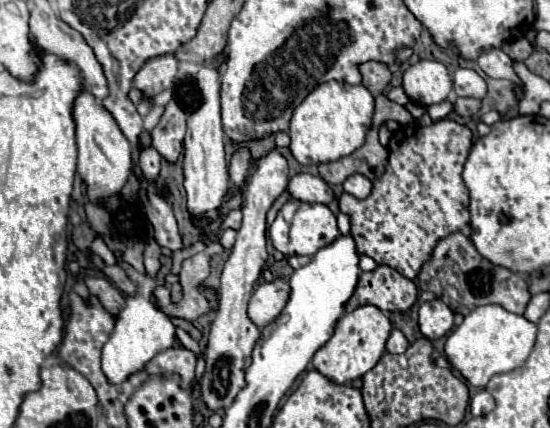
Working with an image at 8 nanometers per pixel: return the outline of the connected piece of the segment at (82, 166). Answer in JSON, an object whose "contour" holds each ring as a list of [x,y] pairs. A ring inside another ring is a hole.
{"contour":[[[80,91],[80,95],[74,99],[72,117],[76,123],[76,145],[78,145],[78,173],[82,181],[88,185],[88,197],[90,201],[98,203],[100,199],[108,195],[118,195],[124,183],[128,181],[130,169],[132,169],[132,145],[120,131],[116,119],[96,101],[90,91]]]}

